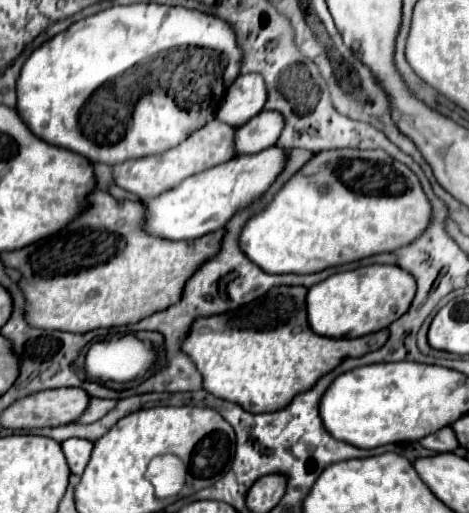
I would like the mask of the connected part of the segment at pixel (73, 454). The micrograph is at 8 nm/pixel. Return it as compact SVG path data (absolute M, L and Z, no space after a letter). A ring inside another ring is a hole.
M67 439L61 443L63 453L67 457L69 469L75 475L81 475L91 459L91 451L93 451L93 443L87 439Z

